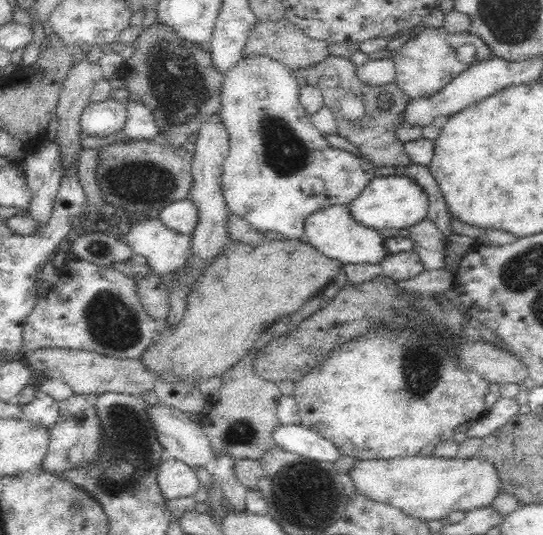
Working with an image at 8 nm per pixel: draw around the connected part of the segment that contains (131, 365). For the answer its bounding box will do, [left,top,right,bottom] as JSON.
[22,348,155,396]

